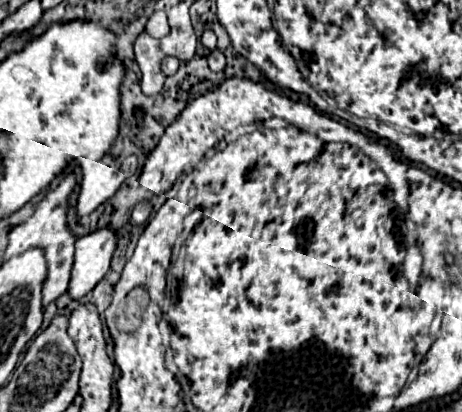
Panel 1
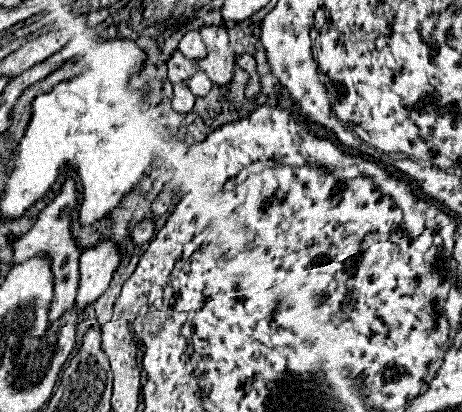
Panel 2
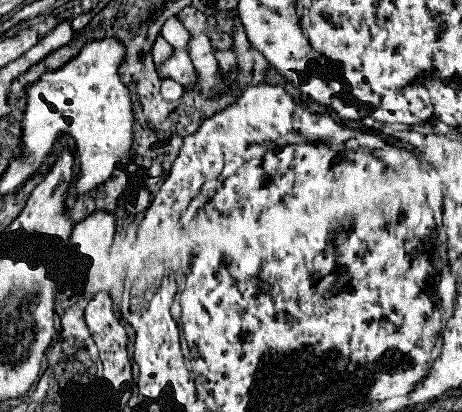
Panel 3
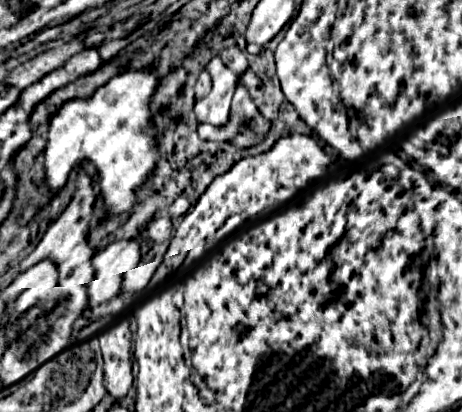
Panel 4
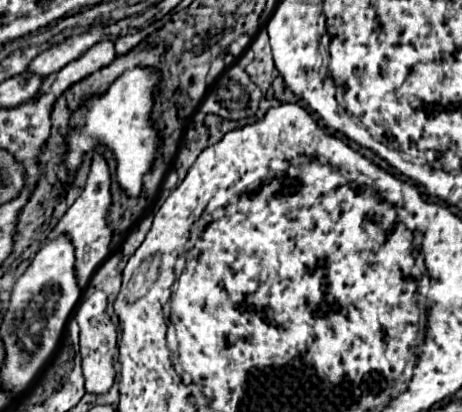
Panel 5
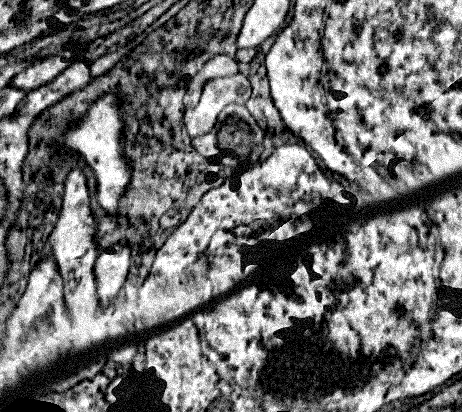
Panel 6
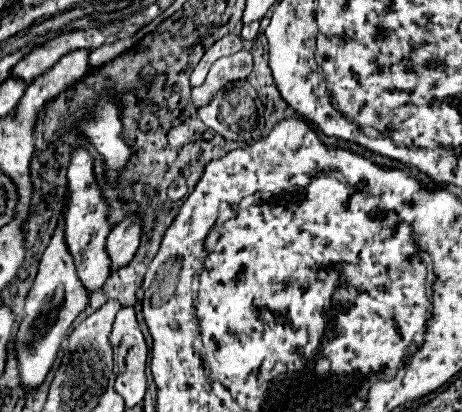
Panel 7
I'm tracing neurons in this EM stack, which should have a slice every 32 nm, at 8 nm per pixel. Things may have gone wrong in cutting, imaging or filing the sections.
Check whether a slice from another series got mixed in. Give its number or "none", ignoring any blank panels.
none

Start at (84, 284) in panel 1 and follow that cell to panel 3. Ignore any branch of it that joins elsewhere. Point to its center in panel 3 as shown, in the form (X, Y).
(91, 240)

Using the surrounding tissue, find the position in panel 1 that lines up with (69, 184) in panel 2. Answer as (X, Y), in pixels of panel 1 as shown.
(71, 168)

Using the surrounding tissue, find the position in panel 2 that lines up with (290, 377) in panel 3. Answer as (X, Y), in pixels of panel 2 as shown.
(305, 398)

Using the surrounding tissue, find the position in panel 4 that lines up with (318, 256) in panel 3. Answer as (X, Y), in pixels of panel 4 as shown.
(317, 267)

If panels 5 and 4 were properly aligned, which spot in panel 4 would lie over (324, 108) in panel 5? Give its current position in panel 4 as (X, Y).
(336, 142)

